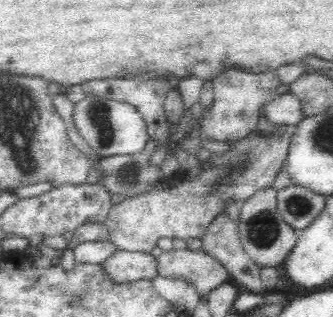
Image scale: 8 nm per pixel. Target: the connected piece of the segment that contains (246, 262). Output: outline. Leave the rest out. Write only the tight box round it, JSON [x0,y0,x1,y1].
[201,210,265,292]

